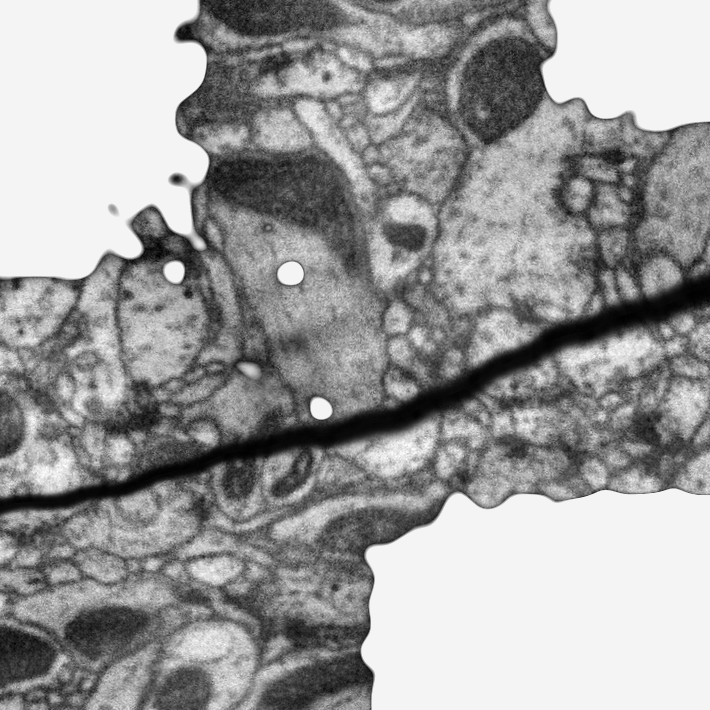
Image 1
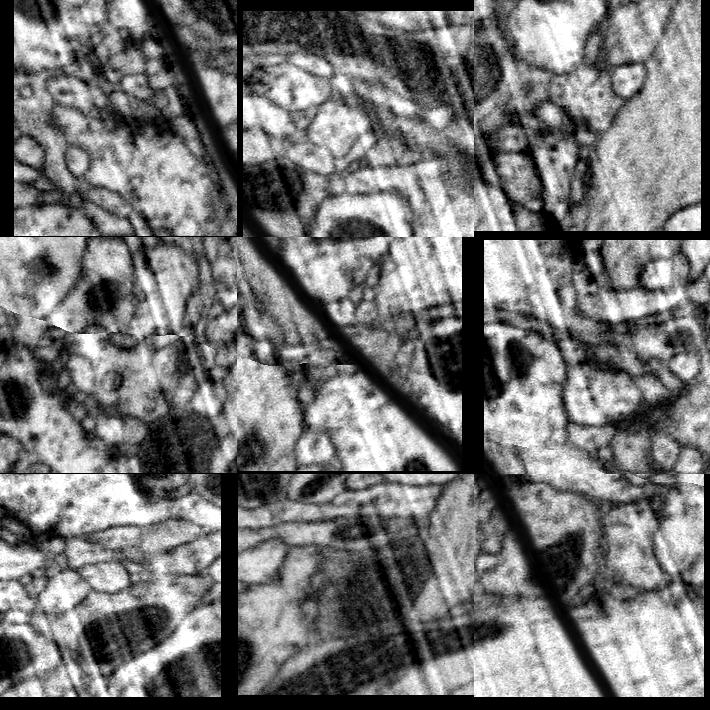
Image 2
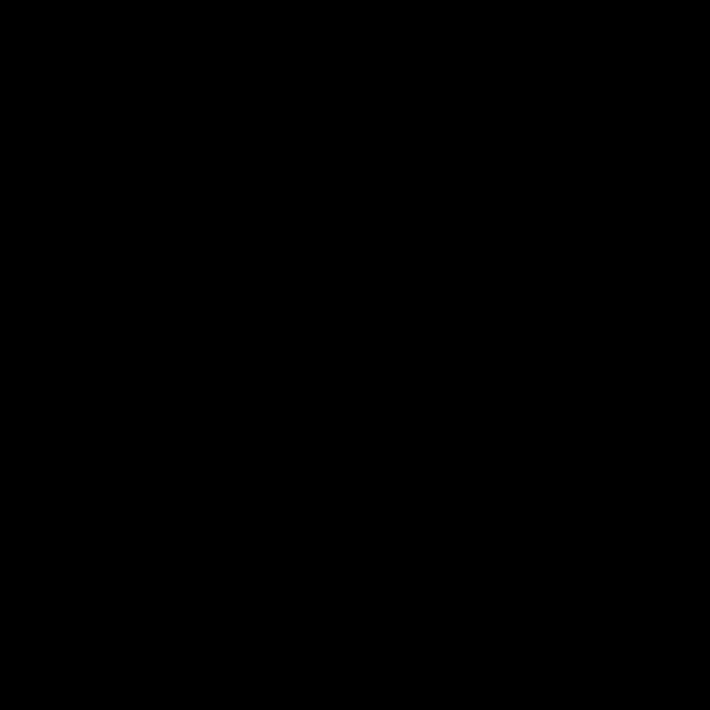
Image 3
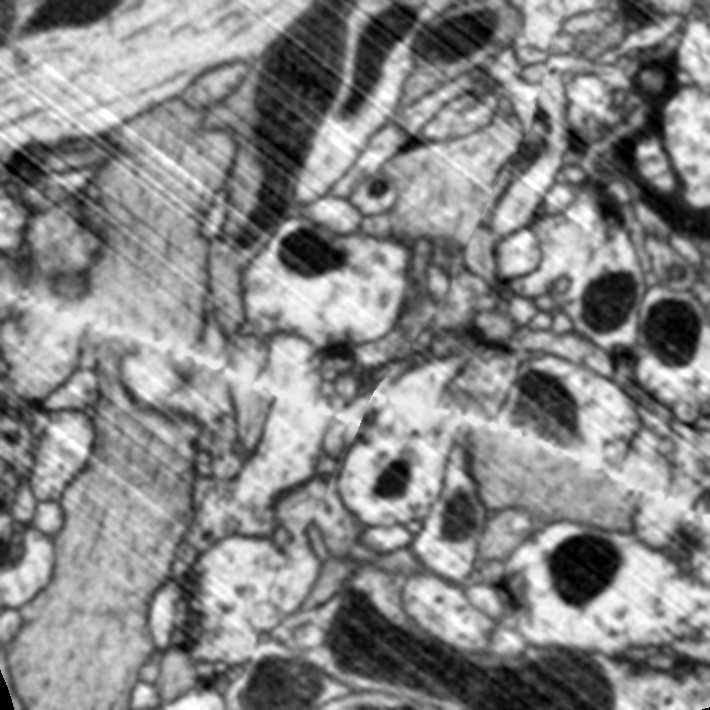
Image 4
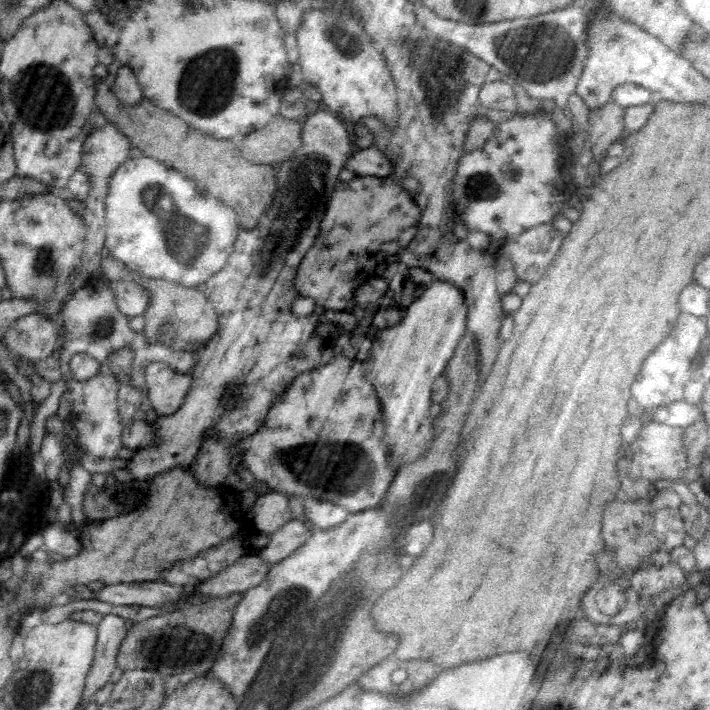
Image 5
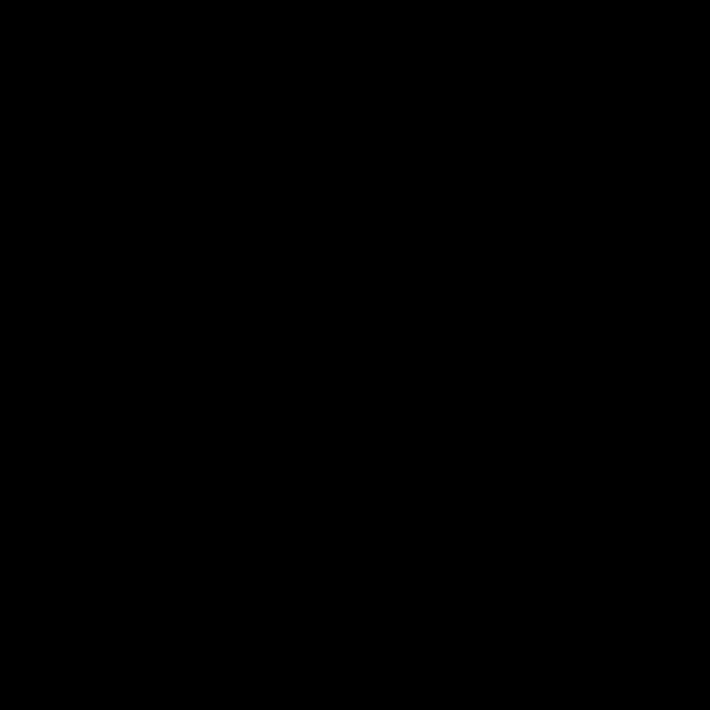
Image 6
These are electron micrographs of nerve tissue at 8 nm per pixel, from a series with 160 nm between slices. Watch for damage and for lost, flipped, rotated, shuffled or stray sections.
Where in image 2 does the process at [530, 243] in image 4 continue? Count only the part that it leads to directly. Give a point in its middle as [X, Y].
[209, 400]

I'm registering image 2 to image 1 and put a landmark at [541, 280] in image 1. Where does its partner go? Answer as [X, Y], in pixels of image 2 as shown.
[521, 268]

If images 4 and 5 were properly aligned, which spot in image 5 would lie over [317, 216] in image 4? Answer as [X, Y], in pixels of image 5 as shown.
[338, 504]

